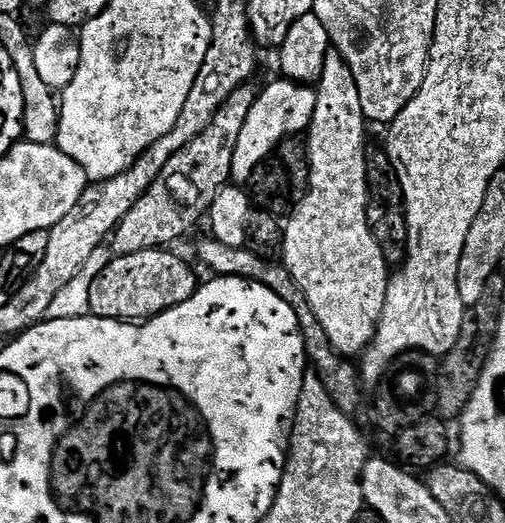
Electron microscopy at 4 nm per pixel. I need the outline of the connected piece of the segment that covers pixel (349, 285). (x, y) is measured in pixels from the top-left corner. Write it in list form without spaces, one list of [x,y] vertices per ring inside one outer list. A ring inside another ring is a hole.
[[[334,48],[325,56],[325,68],[319,77],[315,95],[317,108],[305,138],[307,159],[311,162],[311,187],[307,190],[305,200],[298,203],[286,219],[281,261],[293,280],[301,284],[301,292],[309,296],[309,305],[313,307],[317,320],[321,320],[321,328],[325,328],[325,334],[329,336],[329,342],[336,352],[344,356],[359,356],[370,346],[379,328],[387,296],[389,267],[367,223],[369,123],[363,117],[361,96],[357,96],[357,80],[353,80],[349,64],[345,64],[343,57]]]

